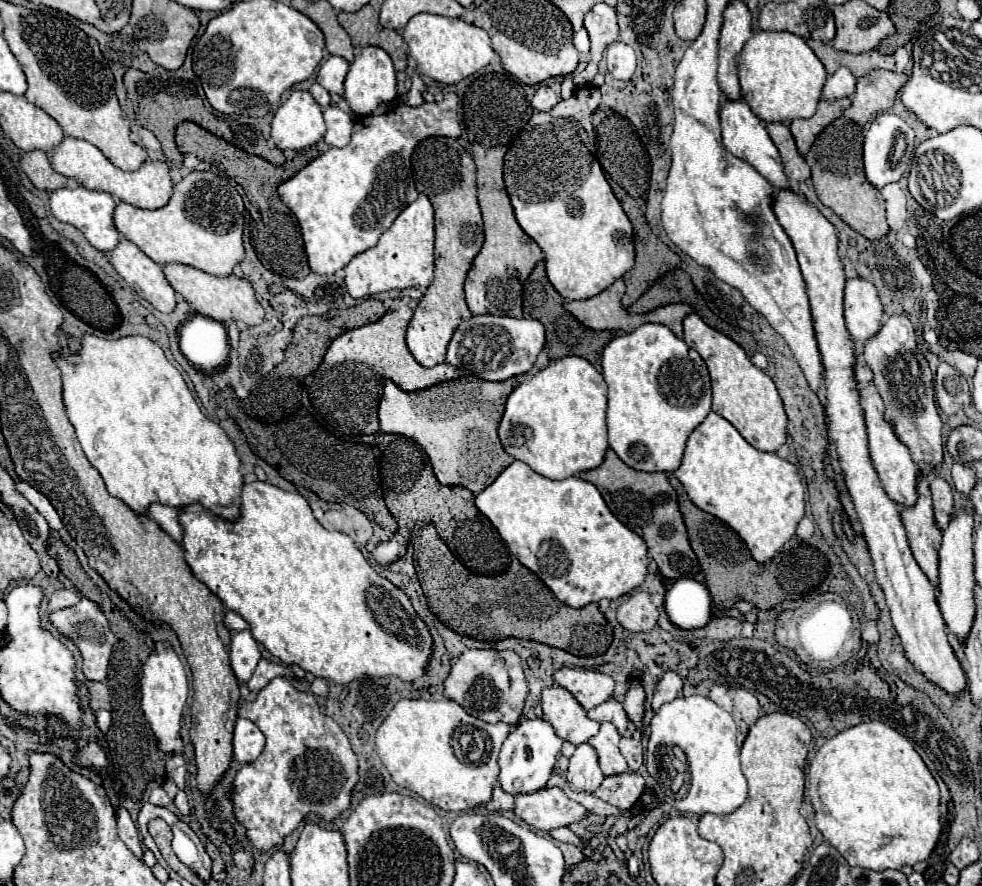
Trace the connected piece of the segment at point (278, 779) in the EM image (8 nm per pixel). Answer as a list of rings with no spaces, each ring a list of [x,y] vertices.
[[[274,677],[252,703],[244,703],[238,709],[238,717],[246,717],[258,725],[266,735],[266,747],[262,755],[242,767],[234,779],[234,813],[236,819],[246,827],[252,845],[260,851],[268,851],[274,845],[282,845],[284,837],[290,835],[298,823],[312,811],[322,815],[326,821],[338,817],[346,807],[350,807],[350,793],[358,781],[358,761],[350,749],[346,733],[338,727],[332,717],[320,713],[312,693],[302,693],[286,677]]]

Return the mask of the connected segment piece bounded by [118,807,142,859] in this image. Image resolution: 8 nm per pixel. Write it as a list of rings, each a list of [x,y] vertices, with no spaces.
[[[120,807],[120,809],[118,809],[118,835],[120,835],[120,839],[126,843],[126,847],[128,847],[138,859],[142,859],[140,835],[138,835],[138,829],[136,829],[134,821],[130,819],[126,807]]]

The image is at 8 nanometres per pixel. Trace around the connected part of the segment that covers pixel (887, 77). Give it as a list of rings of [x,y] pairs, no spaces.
[[[886,69],[872,71],[858,79],[852,107],[844,111],[844,117],[858,125],[868,123],[874,115],[888,111],[894,105],[898,89],[908,81],[904,73],[894,73]]]

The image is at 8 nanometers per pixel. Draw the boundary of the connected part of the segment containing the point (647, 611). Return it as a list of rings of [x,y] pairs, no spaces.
[[[632,593],[618,607],[618,623],[628,631],[652,631],[658,623],[658,607],[650,601],[650,593]]]

